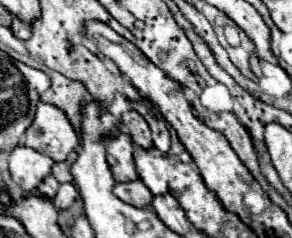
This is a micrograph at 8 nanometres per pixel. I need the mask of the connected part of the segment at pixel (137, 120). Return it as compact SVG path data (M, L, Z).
M127 110L121 120L123 120L125 132L131 136L133 144L137 144L137 146L141 146L145 150L153 148L151 130L149 130L149 126L147 126L147 122L145 122L145 118L141 114L137 114L135 110Z

